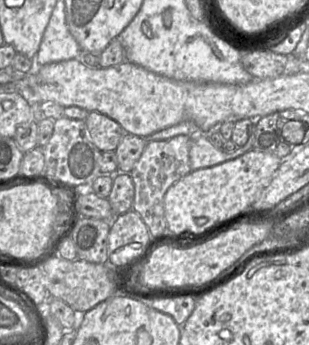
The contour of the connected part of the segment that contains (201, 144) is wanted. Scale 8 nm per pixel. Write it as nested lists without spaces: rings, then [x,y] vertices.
[[[206,134],[193,137],[189,151],[192,170],[212,167],[225,161],[235,159],[253,149],[254,137],[250,137],[244,146],[238,147],[231,153],[216,148]]]

